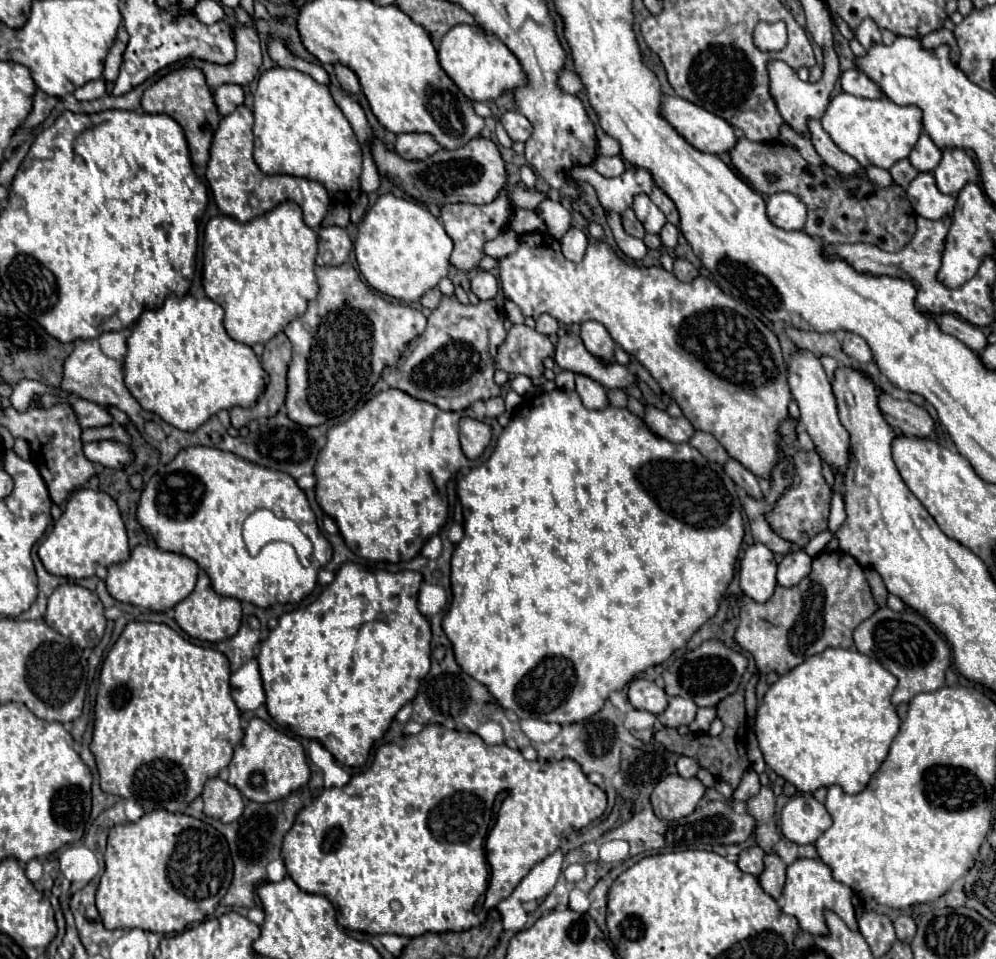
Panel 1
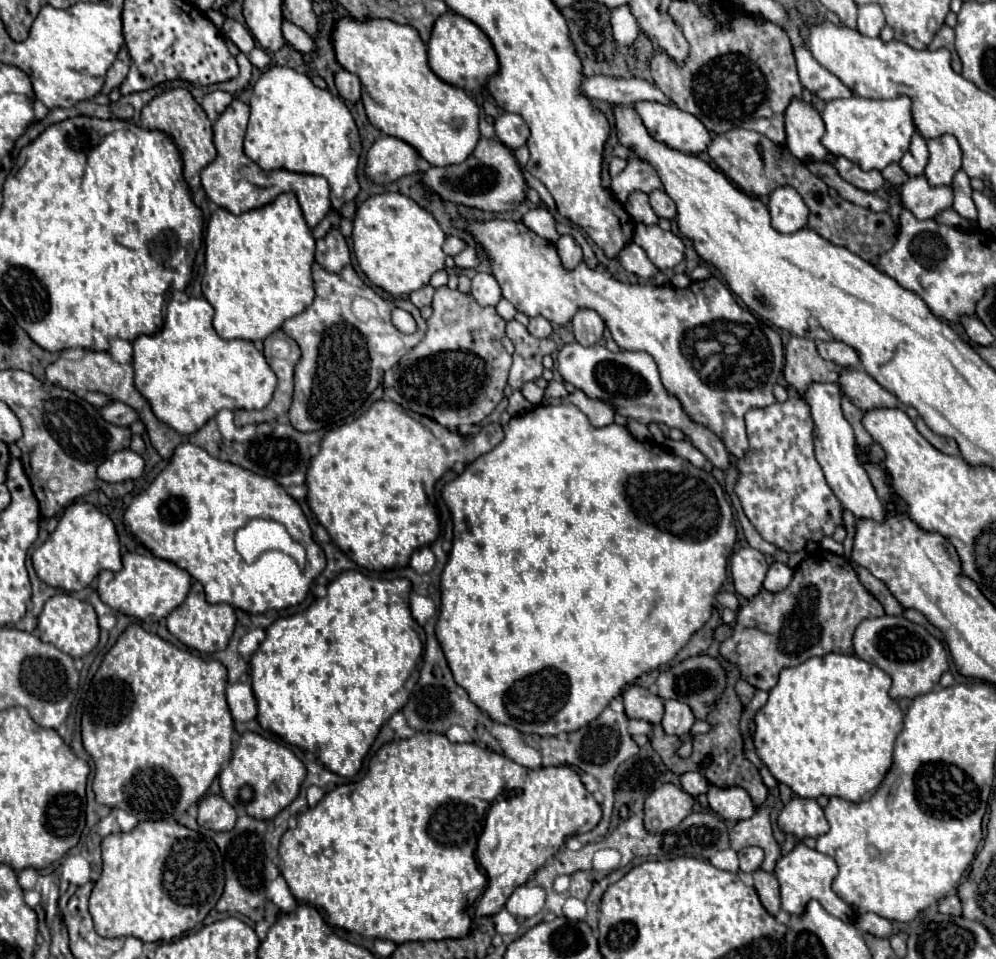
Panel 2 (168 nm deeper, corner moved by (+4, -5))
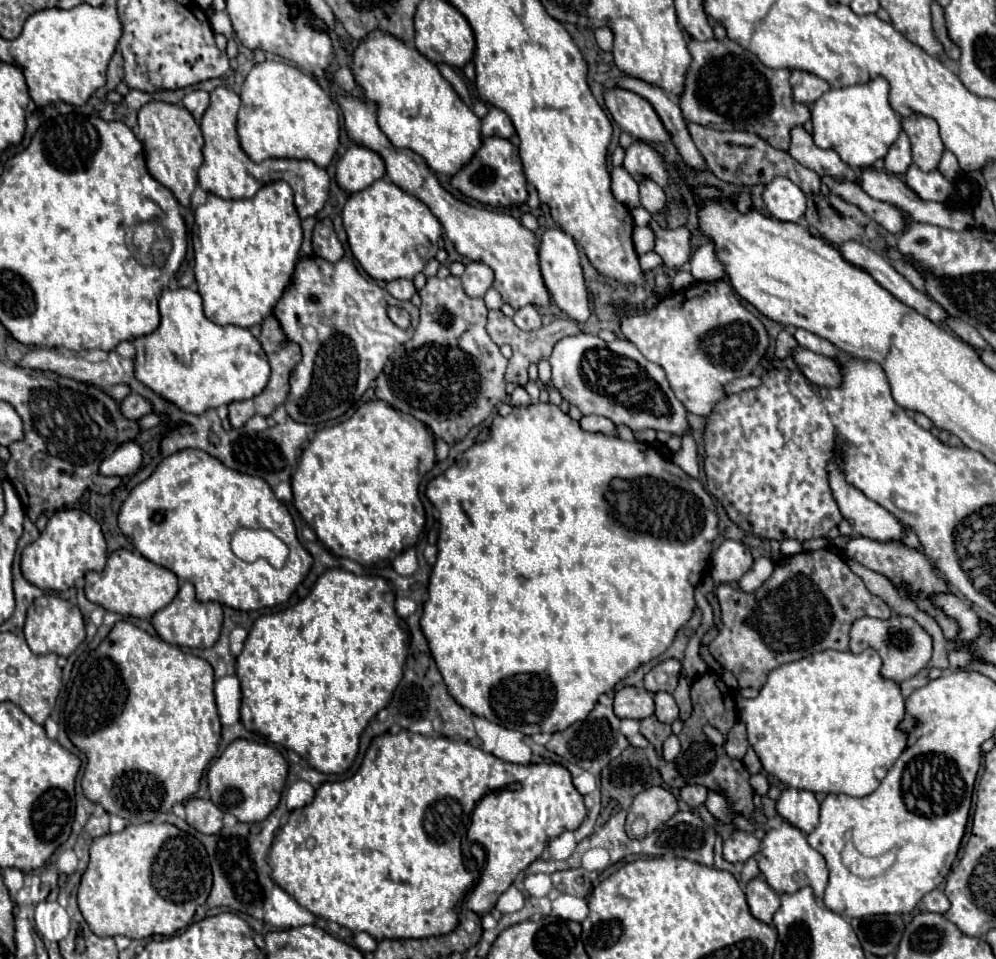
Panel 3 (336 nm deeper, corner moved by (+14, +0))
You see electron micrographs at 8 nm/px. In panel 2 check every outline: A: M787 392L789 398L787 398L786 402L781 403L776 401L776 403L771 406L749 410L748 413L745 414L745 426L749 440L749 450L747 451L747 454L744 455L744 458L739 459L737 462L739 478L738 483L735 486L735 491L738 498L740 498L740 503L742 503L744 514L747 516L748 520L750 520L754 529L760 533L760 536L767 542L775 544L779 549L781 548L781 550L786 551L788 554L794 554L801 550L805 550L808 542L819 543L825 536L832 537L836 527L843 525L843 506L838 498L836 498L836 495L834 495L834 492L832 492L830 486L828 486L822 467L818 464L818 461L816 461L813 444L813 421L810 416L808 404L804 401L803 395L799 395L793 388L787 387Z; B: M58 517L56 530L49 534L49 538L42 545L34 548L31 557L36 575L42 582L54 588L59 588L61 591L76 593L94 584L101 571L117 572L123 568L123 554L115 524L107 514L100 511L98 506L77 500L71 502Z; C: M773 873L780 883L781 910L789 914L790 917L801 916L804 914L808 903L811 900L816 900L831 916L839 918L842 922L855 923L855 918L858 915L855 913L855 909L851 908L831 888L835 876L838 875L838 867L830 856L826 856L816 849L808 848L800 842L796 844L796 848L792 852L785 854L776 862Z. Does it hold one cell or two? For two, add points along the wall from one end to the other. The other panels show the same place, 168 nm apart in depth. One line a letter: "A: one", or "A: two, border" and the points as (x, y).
A: one
B: one
C: one

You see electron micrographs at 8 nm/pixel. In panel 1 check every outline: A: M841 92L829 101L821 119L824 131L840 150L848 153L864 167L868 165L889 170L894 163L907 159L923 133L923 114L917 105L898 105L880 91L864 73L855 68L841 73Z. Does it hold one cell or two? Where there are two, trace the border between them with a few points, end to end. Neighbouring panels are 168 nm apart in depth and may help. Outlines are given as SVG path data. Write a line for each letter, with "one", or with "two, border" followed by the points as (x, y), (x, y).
A: two, border (841, 92), (865, 98), (884, 97)

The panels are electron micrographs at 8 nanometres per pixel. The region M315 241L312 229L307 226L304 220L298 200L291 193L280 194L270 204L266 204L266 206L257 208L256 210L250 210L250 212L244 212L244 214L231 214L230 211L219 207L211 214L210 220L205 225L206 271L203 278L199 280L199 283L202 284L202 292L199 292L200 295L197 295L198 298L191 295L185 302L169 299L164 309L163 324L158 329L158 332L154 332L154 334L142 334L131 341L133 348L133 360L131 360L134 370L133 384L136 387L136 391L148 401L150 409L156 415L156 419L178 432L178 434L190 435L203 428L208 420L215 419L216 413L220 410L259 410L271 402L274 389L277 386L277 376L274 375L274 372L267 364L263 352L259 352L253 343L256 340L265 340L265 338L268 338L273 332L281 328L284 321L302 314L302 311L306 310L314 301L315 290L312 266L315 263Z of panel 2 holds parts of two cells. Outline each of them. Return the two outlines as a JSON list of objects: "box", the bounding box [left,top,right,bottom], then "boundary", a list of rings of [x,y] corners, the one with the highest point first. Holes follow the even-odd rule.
[{"box":[199,194,315,343],"boundary":[[[280,194],[270,204],[240,215],[218,207],[205,225],[206,271],[199,280],[202,284],[200,296],[214,308],[216,333],[225,340],[249,340],[254,343],[278,331],[288,318],[302,314],[315,297],[312,277],[315,241],[294,194]]]},{"box":[131,295,277,435],"boundary":[[[191,295],[185,302],[169,299],[164,309],[163,324],[158,329],[158,332],[154,332],[154,334],[142,334],[131,341],[133,348],[133,360],[131,360],[134,370],[133,384],[136,387],[136,391],[148,401],[150,409],[156,415],[156,419],[178,432],[178,434],[183,435],[193,434],[193,432],[197,432],[203,428],[208,420],[215,419],[216,413],[220,410],[259,410],[266,407],[271,402],[274,389],[277,386],[277,376],[274,375],[274,372],[267,364],[263,352],[259,352],[253,342],[249,340],[225,340],[219,336],[216,330],[214,330],[213,325],[214,308],[212,308],[208,300],[205,300],[204,297],[200,295],[197,295],[197,297],[195,298],[194,295]]]}]

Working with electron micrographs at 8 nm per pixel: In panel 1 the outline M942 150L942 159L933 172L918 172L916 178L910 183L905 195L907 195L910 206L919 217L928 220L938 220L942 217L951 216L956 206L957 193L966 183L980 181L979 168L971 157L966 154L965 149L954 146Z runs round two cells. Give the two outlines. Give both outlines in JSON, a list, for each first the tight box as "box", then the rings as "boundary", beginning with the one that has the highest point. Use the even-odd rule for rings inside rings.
[{"box":[933,146,980,196],"boundary":[[[954,146],[942,150],[942,159],[933,171],[936,185],[942,193],[957,196],[966,183],[980,181],[979,168],[965,149]]]},{"box":[907,172,956,220],"boundary":[[[918,172],[907,190],[910,206],[919,217],[928,220],[938,220],[951,216],[956,206],[953,194],[942,193],[936,185],[933,172]]]}]

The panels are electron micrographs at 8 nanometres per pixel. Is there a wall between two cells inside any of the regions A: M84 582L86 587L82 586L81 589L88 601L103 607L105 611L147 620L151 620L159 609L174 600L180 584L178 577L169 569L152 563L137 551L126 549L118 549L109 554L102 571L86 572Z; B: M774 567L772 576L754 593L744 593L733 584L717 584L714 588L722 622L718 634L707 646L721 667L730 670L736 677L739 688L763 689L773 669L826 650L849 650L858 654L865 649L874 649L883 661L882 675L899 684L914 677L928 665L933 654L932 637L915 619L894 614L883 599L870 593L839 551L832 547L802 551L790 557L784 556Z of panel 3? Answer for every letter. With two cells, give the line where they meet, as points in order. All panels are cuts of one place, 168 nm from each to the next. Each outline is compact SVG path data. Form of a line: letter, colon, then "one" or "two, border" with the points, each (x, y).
A: one
B: two, border (894, 614), (885, 619), (869, 615), (860, 616), (850, 627), (848, 636), (849, 649)

